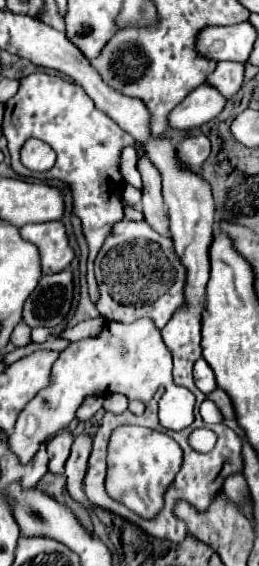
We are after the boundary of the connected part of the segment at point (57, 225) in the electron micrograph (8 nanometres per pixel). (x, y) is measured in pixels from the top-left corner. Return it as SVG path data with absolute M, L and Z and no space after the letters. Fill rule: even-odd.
M61 221L25 225L19 229L19 235L25 241L29 239L29 243L37 245L43 273L63 271L73 261L73 249L69 247L69 239Z

